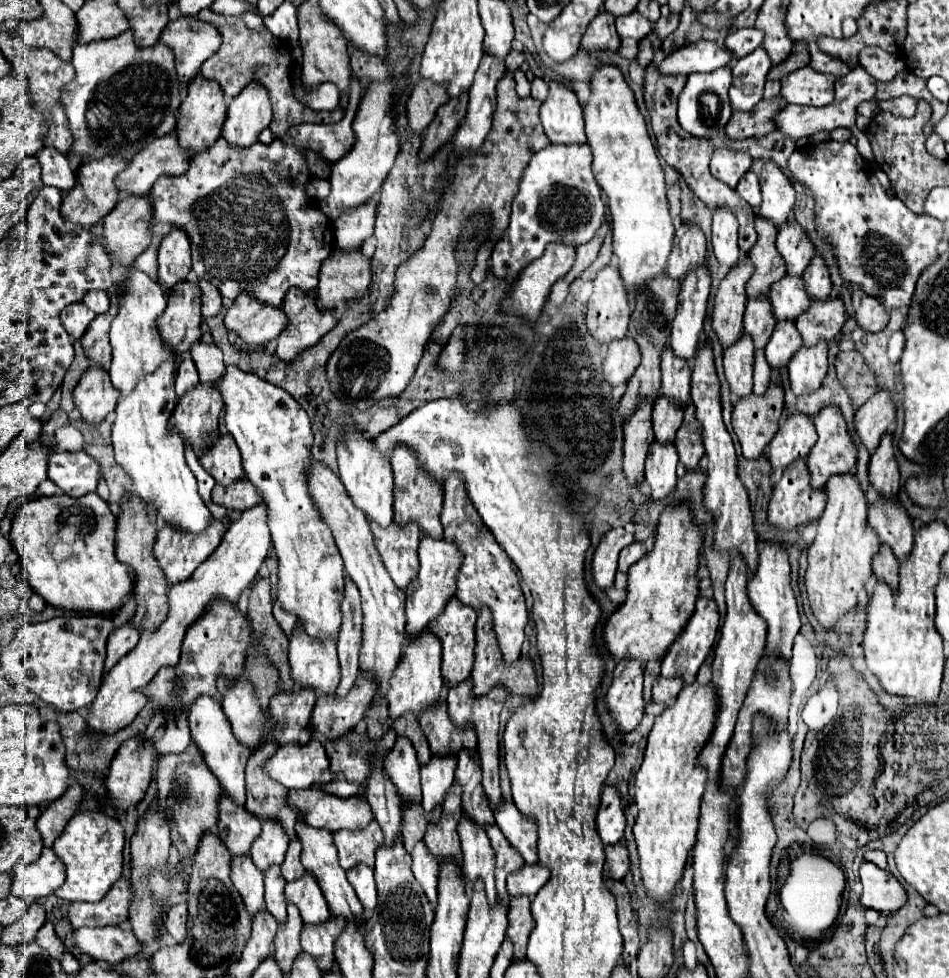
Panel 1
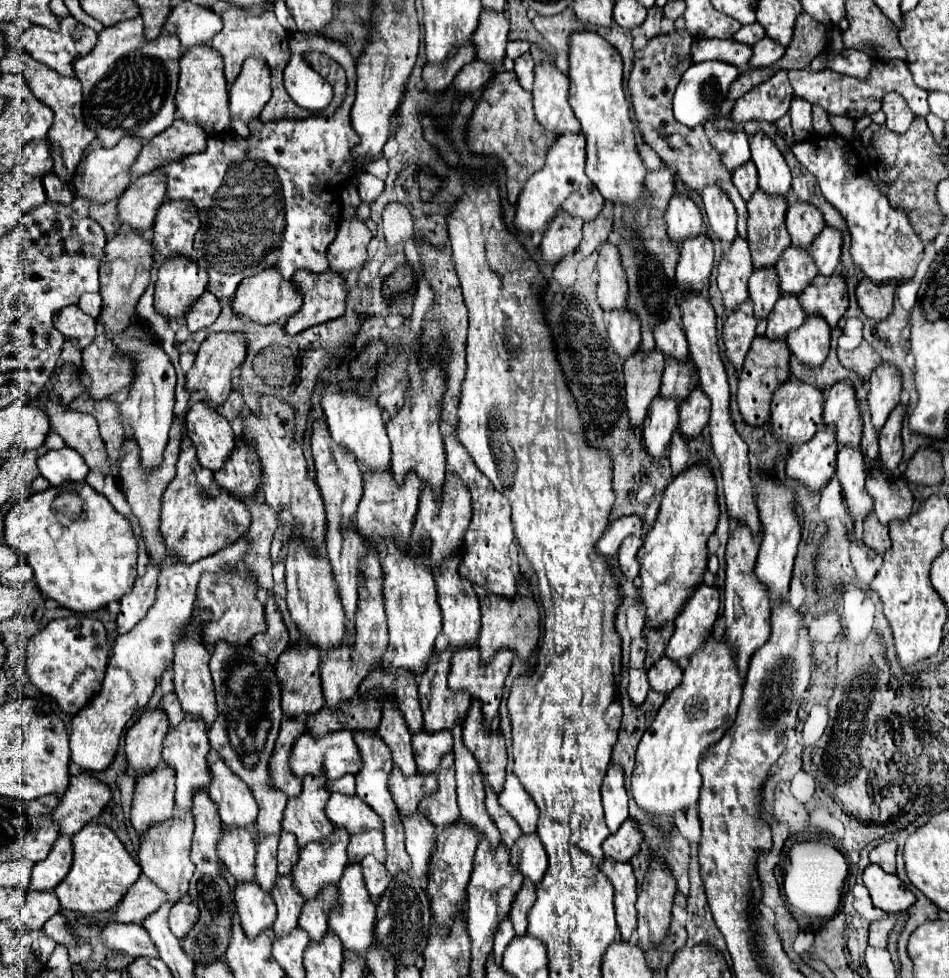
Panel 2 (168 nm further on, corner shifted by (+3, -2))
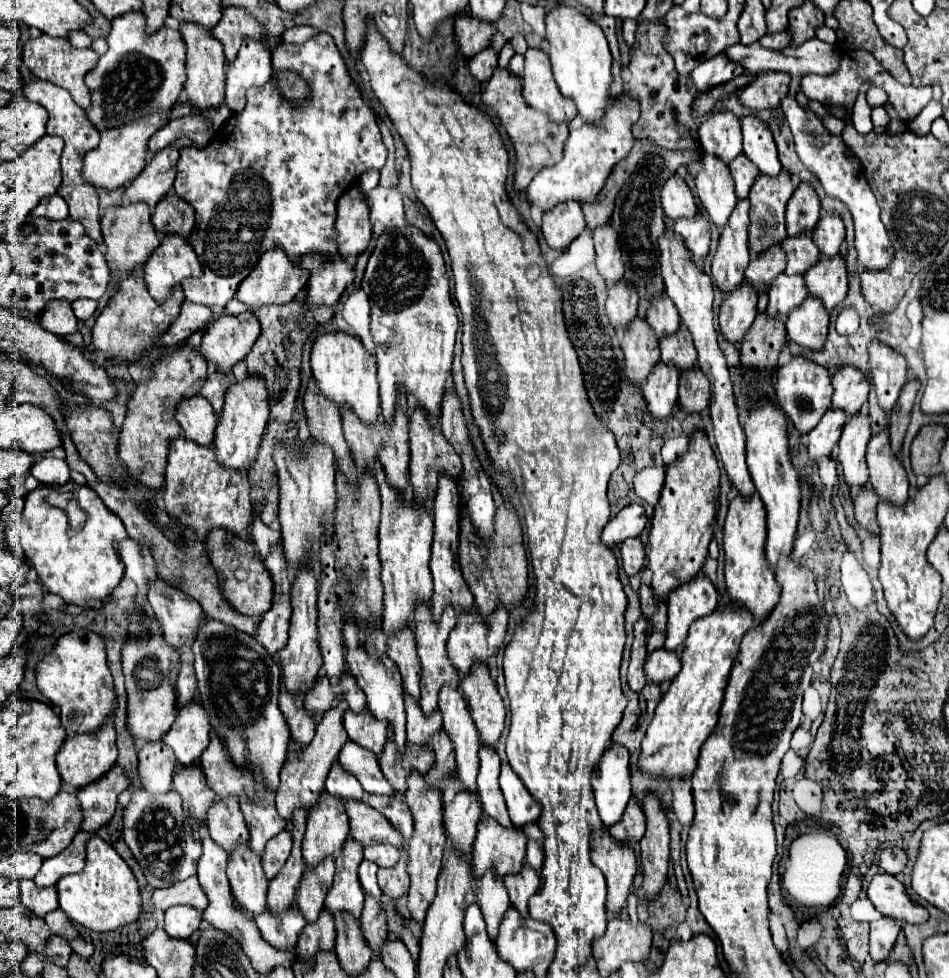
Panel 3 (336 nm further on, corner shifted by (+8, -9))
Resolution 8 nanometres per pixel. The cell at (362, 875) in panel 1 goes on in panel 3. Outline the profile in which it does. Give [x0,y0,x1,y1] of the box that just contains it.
[360,860,382,898]

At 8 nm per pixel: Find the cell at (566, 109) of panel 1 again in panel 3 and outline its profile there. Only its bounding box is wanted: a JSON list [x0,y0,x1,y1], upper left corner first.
[524,48,576,122]

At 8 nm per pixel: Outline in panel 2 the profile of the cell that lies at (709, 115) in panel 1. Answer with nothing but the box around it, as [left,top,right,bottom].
[673,63,739,129]

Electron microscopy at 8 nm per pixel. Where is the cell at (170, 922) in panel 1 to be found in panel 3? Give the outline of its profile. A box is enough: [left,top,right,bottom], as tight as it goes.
[164,906,202,938]

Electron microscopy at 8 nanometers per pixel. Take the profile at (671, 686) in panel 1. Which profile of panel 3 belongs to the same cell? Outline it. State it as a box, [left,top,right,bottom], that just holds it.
[644,648,680,684]

